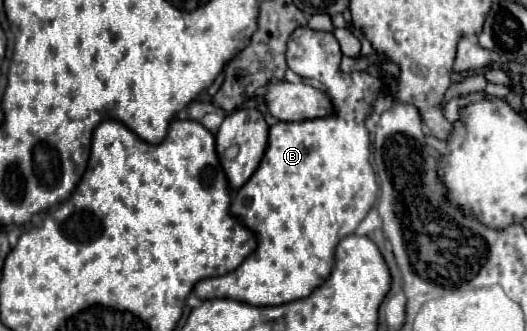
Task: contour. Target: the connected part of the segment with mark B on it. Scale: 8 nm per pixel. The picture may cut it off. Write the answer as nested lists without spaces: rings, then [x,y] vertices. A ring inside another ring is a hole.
[[[298,27],[288,39],[288,67],[304,79],[316,79],[324,83],[326,93],[332,97],[346,97],[346,107],[340,107],[340,101],[334,101],[336,111],[328,117],[296,121],[296,123],[276,123],[268,131],[268,151],[254,171],[254,175],[238,189],[232,199],[232,215],[248,227],[258,241],[258,247],[244,263],[222,275],[198,281],[194,285],[194,295],[200,299],[208,297],[228,297],[244,301],[248,305],[282,305],[296,299],[308,297],[318,285],[322,285],[334,265],[334,249],[338,241],[346,235],[352,235],[358,223],[366,217],[376,201],[376,173],[370,165],[370,133],[364,127],[366,117],[372,111],[376,95],[386,93],[382,77],[372,77],[368,71],[340,71],[342,51],[332,33],[314,31],[310,27]]]

